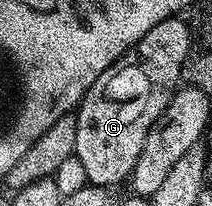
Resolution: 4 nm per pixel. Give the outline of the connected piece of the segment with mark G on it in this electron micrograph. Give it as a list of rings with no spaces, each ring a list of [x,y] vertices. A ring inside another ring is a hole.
[[[178,16],[160,20],[152,32],[115,60],[80,98],[76,107],[73,157],[84,164],[89,185],[113,188],[121,182],[123,185],[133,174],[152,124],[168,108],[184,78],[190,28],[182,20]]]

